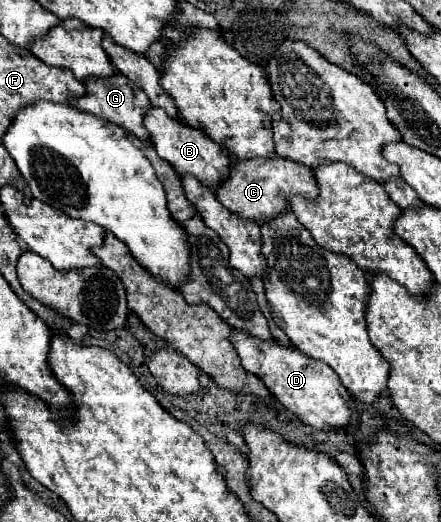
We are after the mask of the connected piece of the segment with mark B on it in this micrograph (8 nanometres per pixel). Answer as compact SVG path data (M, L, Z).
M151 106L145 116L143 116L143 124L153 140L153 146L157 150L157 154L167 160L179 174L191 174L195 176L199 182L217 188L221 180L227 178L229 174L229 156L223 152L223 148L219 144L215 144L205 132L187 126L183 120L179 118L171 118L167 116L161 108Z

